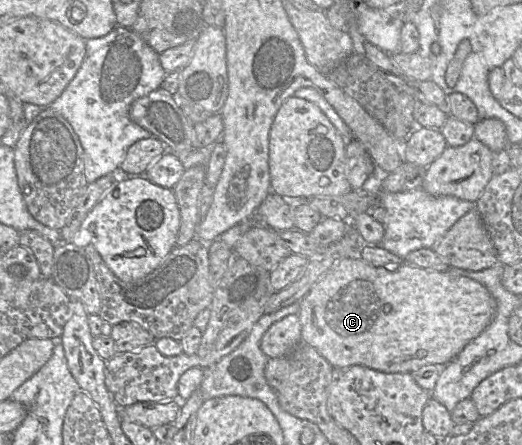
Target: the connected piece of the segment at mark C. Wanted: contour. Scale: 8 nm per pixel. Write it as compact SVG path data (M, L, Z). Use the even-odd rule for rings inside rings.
M347 257L336 263L300 300L298 316L302 326L302 343L315 348L333 368L362 365L384 373L412 373L425 365L443 367L451 362L470 341L490 325L495 315L495 307L496 301L487 288L468 277L427 270L405 262L395 270L388 270L383 267L374 267L361 257Z

